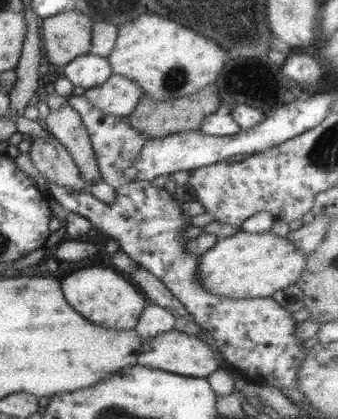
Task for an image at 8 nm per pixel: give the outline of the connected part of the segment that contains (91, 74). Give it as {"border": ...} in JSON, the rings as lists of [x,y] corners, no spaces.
{"border":[[[88,53],[76,57],[63,66],[60,72],[74,83],[75,87],[90,89],[102,85],[113,74],[107,58]]]}

